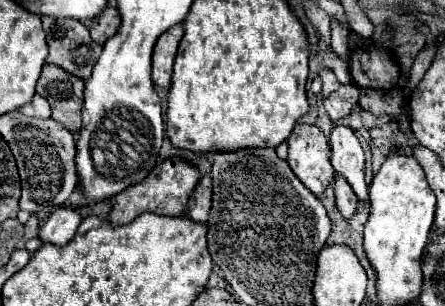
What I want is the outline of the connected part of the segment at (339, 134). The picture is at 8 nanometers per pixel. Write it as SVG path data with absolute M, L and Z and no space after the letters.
M332 126L330 146L334 170L350 182L358 200L368 202L368 186L364 182L364 152L354 132L348 126Z

